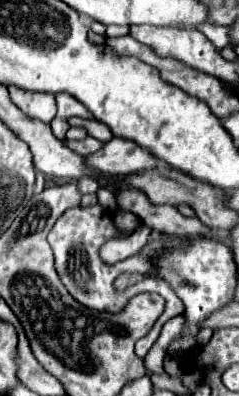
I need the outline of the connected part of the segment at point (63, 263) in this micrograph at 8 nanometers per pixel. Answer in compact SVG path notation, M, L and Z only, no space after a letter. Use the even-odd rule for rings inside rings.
M95 205L95 207L73 207L69 211L65 211L55 227L51 229L49 233L49 245L53 249L53 255L55 255L55 269L59 273L59 279L63 281L63 285L67 287L67 291L71 293L71 297L75 301L79 301L81 305L85 305L87 309L93 309L93 311L107 311L107 313L119 313L119 309L123 309L123 301L129 301L133 295L137 293L143 293L143 291L153 291L153 293L159 293L161 297L165 297L167 305L165 305L165 311L163 315L157 319L157 325L151 329L149 335L145 335L141 341L139 341L139 349L135 349L137 357L145 357L149 353L149 349L153 347L153 343L157 341L159 333L161 333L161 327L167 323L167 319L181 315L185 311L185 306L181 299L173 293L173 289L169 289L169 285L165 285L165 281L161 279L143 279L139 283L135 283L133 287L125 289L125 291L113 291L113 283L115 279L121 275L121 273L145 273L151 269L151 259L157 257L165 247L171 247L173 241L165 241L161 237L153 239L153 241L147 241L147 245L141 249L141 253L121 261L121 263L115 263L115 265L107 265L101 261L99 257L99 247L113 239L113 237L121 237L119 231L113 227L113 221L111 217L103 211L101 205Z

